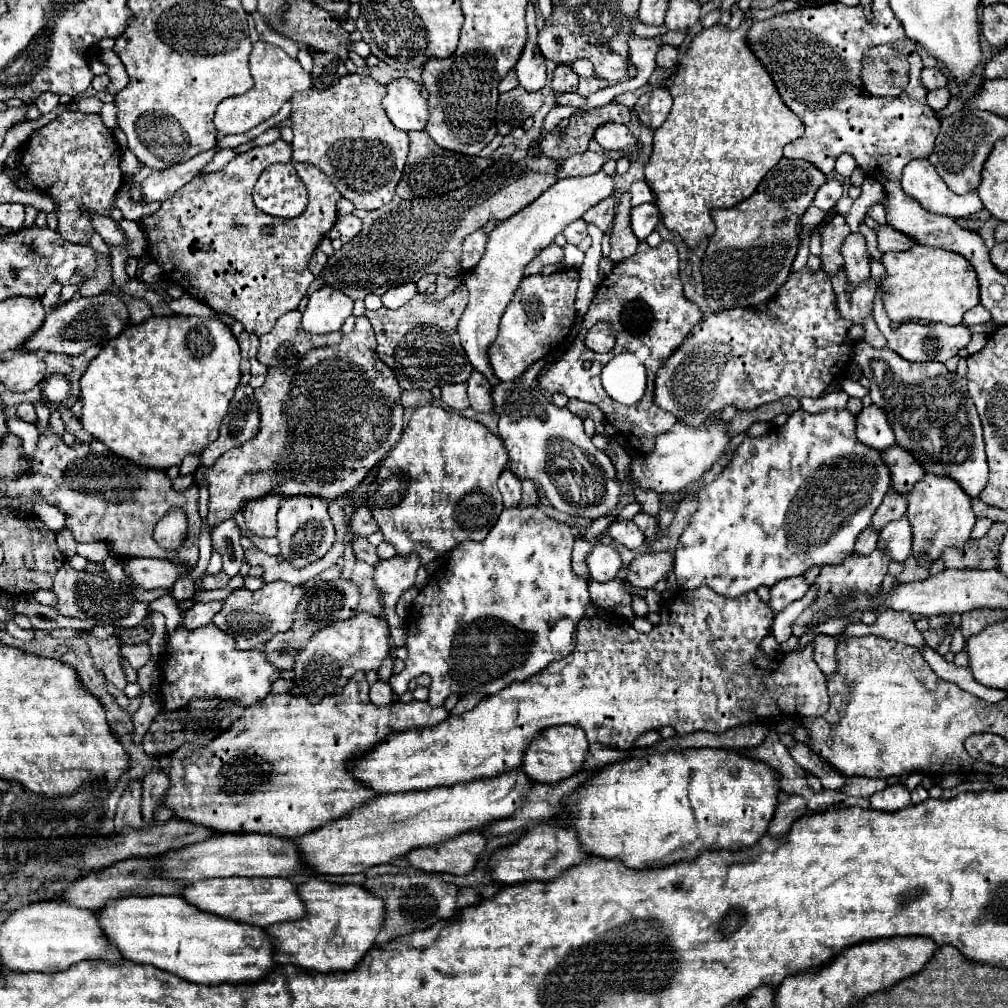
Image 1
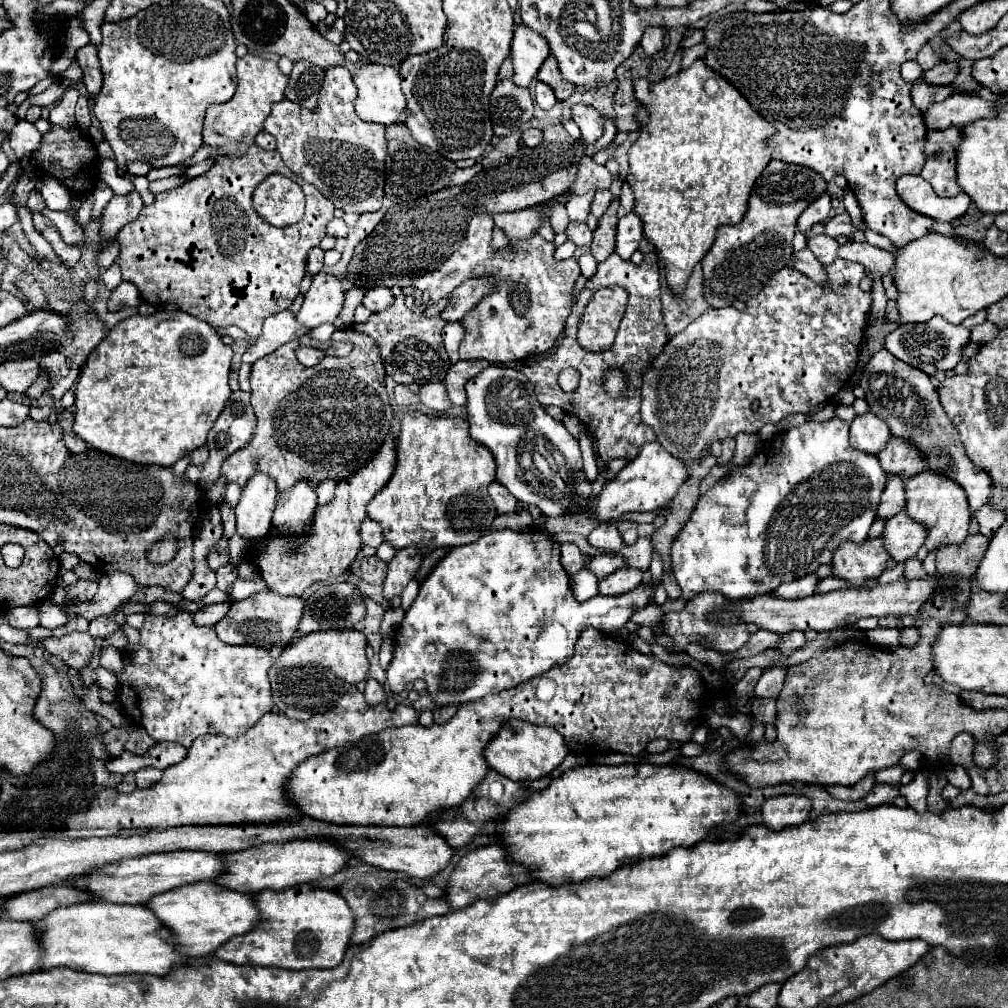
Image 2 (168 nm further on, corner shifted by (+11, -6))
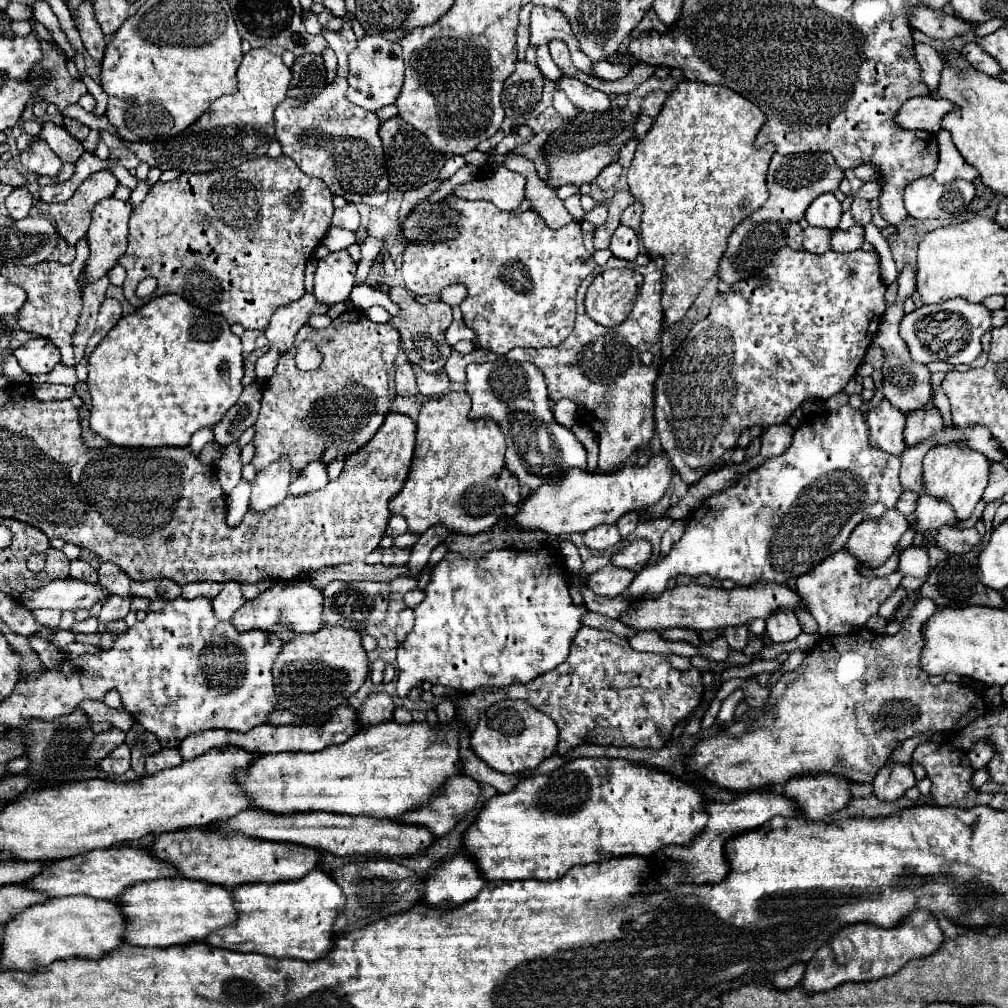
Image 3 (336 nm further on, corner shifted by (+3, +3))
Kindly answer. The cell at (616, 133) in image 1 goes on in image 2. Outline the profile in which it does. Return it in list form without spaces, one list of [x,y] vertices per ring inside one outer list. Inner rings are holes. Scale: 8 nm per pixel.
[[[575,105],[573,107],[573,121],[579,125],[583,143],[585,143],[585,155],[591,155],[595,149],[595,143],[601,139],[605,129],[605,119],[587,105]]]

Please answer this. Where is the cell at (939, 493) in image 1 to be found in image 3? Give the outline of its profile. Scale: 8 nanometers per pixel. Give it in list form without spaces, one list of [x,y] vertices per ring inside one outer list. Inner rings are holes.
[[[957,444],[933,446],[923,458],[925,492],[935,498],[947,500],[955,508],[957,518],[967,520],[973,514],[975,504],[981,500],[983,490],[989,482],[989,468],[991,462],[981,452],[975,452],[971,448],[959,448]]]

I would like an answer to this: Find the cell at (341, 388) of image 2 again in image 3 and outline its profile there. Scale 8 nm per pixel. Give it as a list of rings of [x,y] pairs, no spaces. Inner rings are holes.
[[[347,310],[339,318],[335,318],[325,330],[317,330],[311,326],[303,326],[295,344],[279,356],[275,374],[265,382],[261,414],[255,424],[255,458],[253,466],[257,472],[265,470],[271,462],[279,458],[289,458],[293,472],[301,472],[309,462],[319,460],[331,464],[333,460],[345,460],[355,454],[361,446],[375,436],[385,416],[389,414],[389,406],[395,398],[395,358],[399,352],[399,332],[391,324],[375,324],[361,310]],[[303,340],[313,340],[321,354],[323,364],[313,372],[301,372],[295,366],[295,352]]]

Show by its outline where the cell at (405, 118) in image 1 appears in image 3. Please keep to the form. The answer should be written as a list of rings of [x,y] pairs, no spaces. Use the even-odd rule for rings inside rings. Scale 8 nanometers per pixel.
[[[365,34],[363,38],[359,38],[355,50],[349,54],[347,84],[349,84],[349,88],[347,88],[345,96],[349,98],[349,102],[353,102],[365,110],[373,112],[377,108],[393,104],[403,86],[401,44],[389,42],[389,40],[381,38],[379,34]]]

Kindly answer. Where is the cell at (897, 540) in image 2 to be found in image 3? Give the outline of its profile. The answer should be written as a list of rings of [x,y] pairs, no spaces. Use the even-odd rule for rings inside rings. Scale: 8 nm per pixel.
[[[923,494],[917,502],[917,522],[915,522],[915,530],[917,532],[931,532],[931,530],[939,530],[941,526],[955,526],[959,520],[953,514],[953,506],[949,506],[949,502],[941,500],[941,498],[933,498],[929,494]]]

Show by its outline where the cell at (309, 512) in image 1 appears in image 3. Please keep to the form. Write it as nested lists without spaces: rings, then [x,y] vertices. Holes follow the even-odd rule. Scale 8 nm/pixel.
[[[309,462],[309,466],[305,466],[305,470],[301,470],[301,474],[297,474],[297,478],[291,482],[289,492],[291,494],[305,494],[305,492],[323,488],[327,482],[329,482],[327,464]]]

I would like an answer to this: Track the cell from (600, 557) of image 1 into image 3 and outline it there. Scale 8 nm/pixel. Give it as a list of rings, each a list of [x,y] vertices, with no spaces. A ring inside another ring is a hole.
[[[633,540],[629,546],[625,546],[621,552],[617,552],[611,562],[617,568],[627,568],[633,572],[639,572],[651,558],[653,546],[647,540]]]

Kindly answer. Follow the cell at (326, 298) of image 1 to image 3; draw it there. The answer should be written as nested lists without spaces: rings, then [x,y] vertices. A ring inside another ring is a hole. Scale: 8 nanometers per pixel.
[[[347,250],[331,252],[321,258],[315,272],[315,296],[319,302],[333,306],[345,302],[353,290],[357,262],[349,256]]]

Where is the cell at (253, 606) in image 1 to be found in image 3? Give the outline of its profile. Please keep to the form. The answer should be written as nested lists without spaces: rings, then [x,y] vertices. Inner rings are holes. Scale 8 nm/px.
[[[279,582],[273,588],[265,590],[259,598],[245,602],[245,606],[241,606],[235,612],[233,624],[239,632],[247,632],[255,628],[269,630],[277,634],[283,642],[289,642],[297,634],[321,630],[321,626],[325,624],[321,618],[321,612],[323,612],[323,592],[321,590],[313,588],[309,582]]]

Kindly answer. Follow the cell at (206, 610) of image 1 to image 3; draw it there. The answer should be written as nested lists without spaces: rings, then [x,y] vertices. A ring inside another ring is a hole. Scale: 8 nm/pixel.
[[[225,582],[225,588],[213,598],[213,610],[219,620],[231,620],[233,614],[245,604],[241,586],[237,582]]]

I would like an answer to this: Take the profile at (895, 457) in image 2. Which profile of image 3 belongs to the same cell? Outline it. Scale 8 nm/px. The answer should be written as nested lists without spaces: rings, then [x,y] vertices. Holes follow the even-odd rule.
[[[923,406],[921,410],[915,410],[913,414],[907,414],[907,426],[905,426],[905,444],[915,446],[923,442],[925,438],[941,432],[945,428],[941,412],[935,406]]]

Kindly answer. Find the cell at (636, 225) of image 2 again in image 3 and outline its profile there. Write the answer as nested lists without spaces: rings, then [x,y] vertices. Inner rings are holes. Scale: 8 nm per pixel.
[[[619,226],[611,238],[609,250],[615,258],[635,260],[635,256],[639,254],[639,236],[627,226]]]

